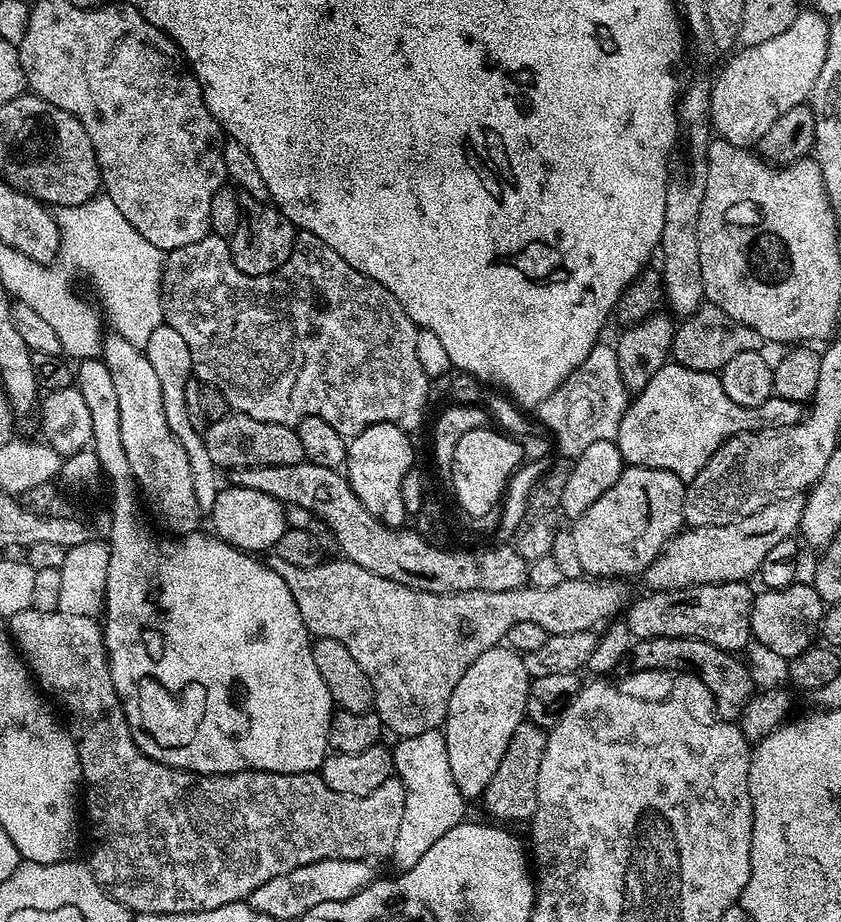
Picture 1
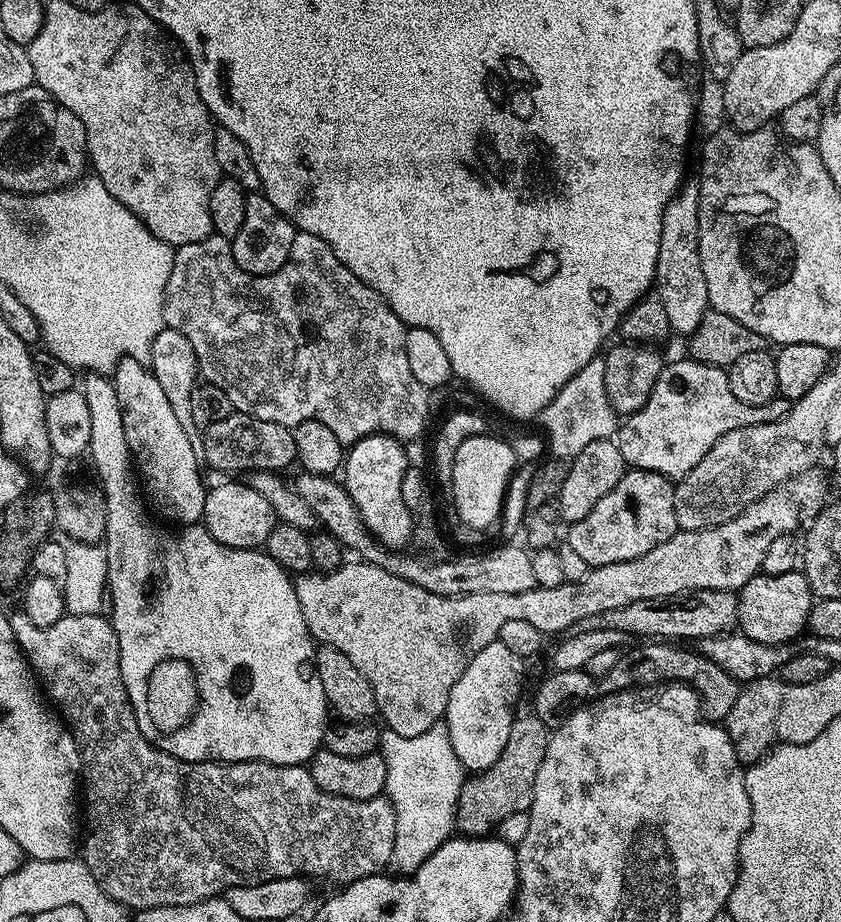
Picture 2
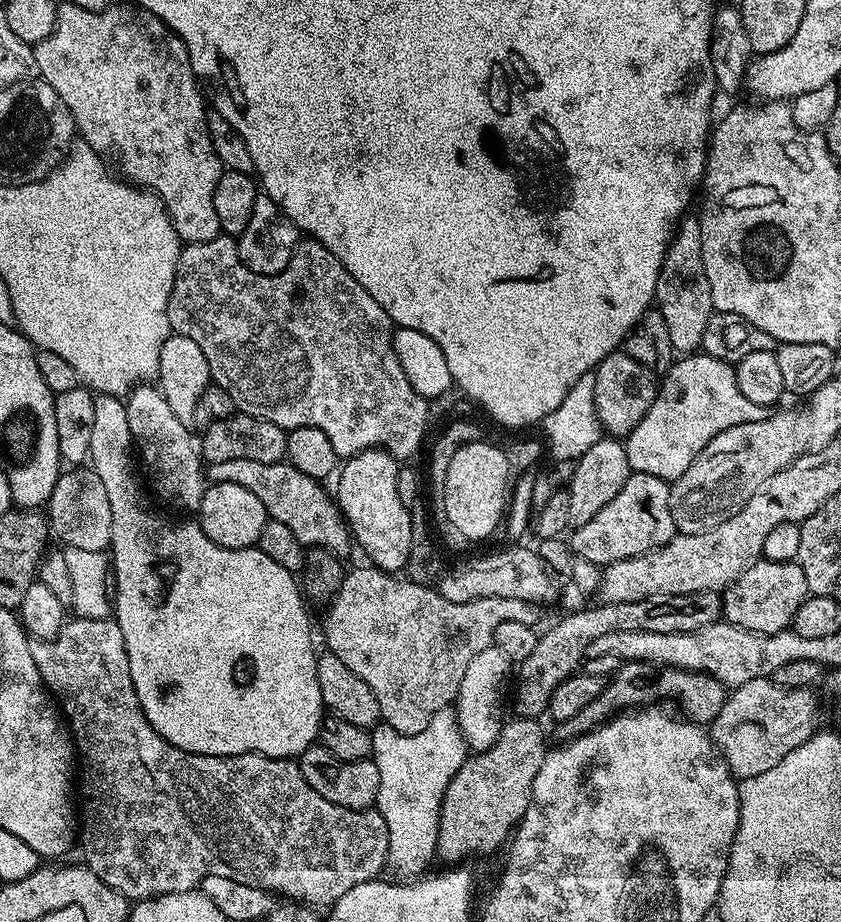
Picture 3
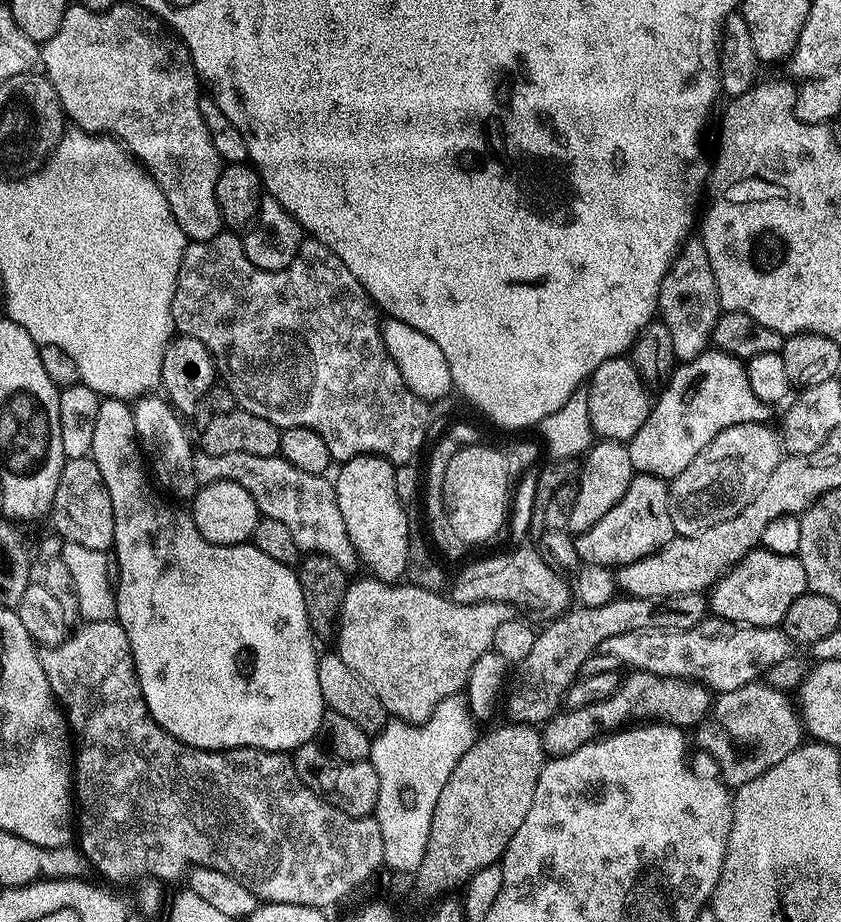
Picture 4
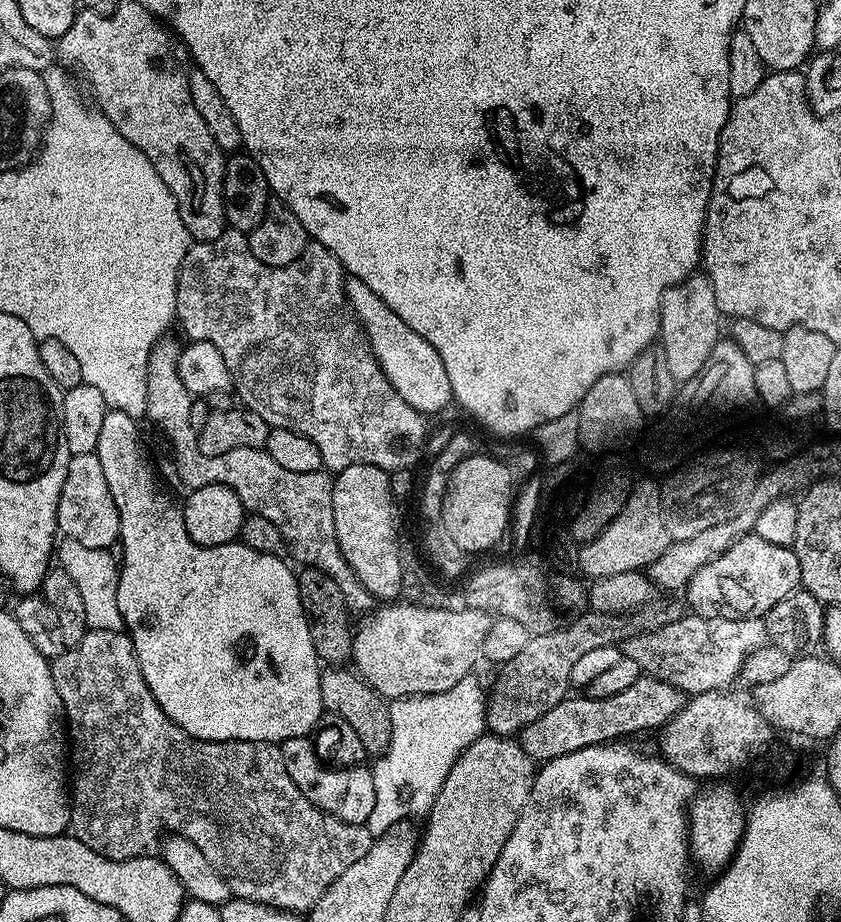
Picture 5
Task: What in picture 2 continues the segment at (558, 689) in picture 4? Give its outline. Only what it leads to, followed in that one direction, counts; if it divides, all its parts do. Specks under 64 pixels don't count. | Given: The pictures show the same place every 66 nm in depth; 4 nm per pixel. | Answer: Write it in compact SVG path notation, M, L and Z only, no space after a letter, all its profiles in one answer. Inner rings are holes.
M698 590L686 596L667 596L664 600L630 602L630 606L604 612L598 620L603 627L624 631L629 638L659 638L664 642L701 642L708 637L731 633L737 627L738 596L735 591Z

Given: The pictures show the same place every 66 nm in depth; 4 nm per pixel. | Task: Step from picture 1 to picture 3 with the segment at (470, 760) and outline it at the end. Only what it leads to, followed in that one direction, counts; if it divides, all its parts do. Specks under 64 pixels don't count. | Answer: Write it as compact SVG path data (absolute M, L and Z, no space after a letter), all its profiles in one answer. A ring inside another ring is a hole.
M495 645L482 650L482 653L470 662L462 686L454 702L454 711L458 719L464 741L473 751L484 751L500 736L504 725L502 718L502 700L506 686L510 684L512 662L508 656L502 654Z

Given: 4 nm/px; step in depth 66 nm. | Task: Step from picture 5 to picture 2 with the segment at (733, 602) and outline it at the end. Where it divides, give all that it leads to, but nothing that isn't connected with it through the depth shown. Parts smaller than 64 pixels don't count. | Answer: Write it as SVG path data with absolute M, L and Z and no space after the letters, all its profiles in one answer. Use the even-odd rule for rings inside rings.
M795 570L777 576L757 574L738 592L738 628L756 643L791 645L805 635L814 593L803 571Z

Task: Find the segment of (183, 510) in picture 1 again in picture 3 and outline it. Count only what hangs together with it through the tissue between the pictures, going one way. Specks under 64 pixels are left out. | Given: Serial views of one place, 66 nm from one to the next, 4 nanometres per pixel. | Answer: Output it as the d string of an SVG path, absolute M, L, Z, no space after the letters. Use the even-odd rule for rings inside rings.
M156 386L133 388L126 397L124 409L139 463L148 467L153 490L176 508L199 509L206 487L206 468L202 463L197 437L192 437L193 429L178 422L174 410L170 410L166 398Z

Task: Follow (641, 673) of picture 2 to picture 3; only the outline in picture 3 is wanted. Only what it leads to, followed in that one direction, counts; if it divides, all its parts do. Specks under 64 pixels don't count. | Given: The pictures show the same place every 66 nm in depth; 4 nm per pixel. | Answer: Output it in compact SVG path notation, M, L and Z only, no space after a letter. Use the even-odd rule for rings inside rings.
M630 660L621 663L620 667L612 673L603 691L598 694L598 698L590 702L590 706L582 706L578 714L559 721L555 725L556 732L561 736L559 738L561 741L567 742L577 736L585 736L587 732L592 732L601 724L608 723L613 716L625 710L640 710L660 702L656 700L677 700L681 710L685 712L681 713L691 723L709 726L718 717L718 712L722 710L729 693L729 689L723 682L708 673Z

